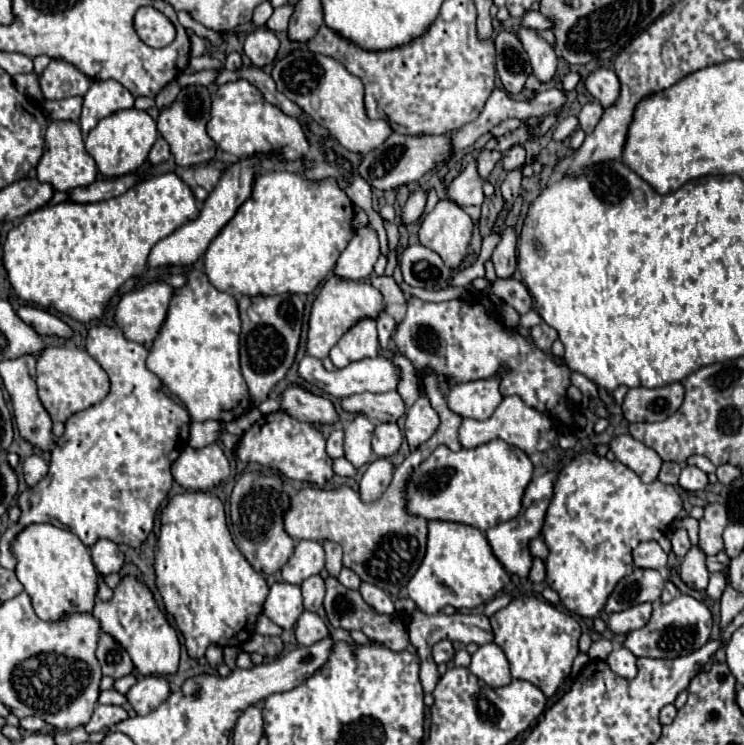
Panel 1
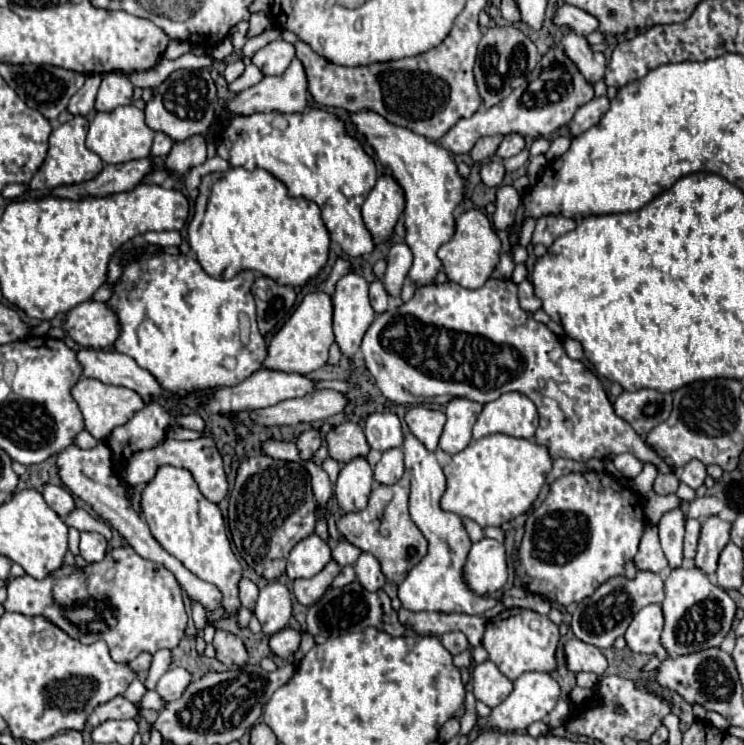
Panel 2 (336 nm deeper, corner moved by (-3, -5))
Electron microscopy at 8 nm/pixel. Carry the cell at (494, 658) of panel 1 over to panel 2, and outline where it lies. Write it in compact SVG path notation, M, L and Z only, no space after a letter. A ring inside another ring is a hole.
M486 660L476 664L472 672L472 692L486 706L494 708L512 692L512 682L498 670L494 662Z

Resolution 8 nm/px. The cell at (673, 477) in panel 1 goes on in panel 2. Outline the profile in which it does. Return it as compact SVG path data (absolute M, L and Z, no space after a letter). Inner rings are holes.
M658 474L656 482L654 482L654 492L656 494L672 494L672 492L676 492L678 484L680 482L678 482L676 474Z

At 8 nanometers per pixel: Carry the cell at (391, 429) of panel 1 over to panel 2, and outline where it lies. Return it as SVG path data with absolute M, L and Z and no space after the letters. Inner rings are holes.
M374 412L368 416L366 426L364 426L366 440L370 448L386 452L390 448L398 448L404 442L402 434L402 424L396 414L392 412Z

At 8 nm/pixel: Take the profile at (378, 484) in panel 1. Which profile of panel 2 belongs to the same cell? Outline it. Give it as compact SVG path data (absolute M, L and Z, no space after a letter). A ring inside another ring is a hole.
M390 448L382 454L380 462L374 468L374 480L380 484L394 484L404 474L404 458L400 448Z

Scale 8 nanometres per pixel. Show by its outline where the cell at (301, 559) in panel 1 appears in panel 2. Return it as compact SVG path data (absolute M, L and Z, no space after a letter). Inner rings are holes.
M310 534L308 538L300 540L290 556L288 556L288 578L298 580L298 578L312 578L316 576L328 562L330 562L330 546L318 538L316 534Z

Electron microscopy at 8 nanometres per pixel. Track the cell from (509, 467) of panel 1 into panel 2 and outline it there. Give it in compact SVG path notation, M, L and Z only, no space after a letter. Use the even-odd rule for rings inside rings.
M508 434L484 436L470 442L470 446L466 446L462 452L454 454L452 462L444 466L446 492L440 506L458 514L460 518L474 520L482 528L502 526L504 522L510 522L532 508L550 468L552 458L548 450L536 442L532 444L530 440Z

